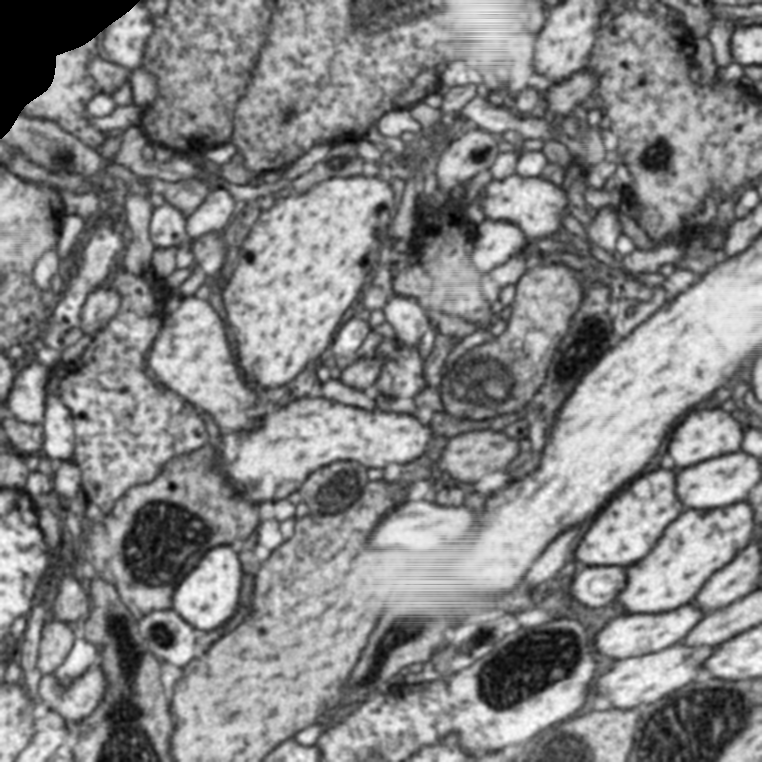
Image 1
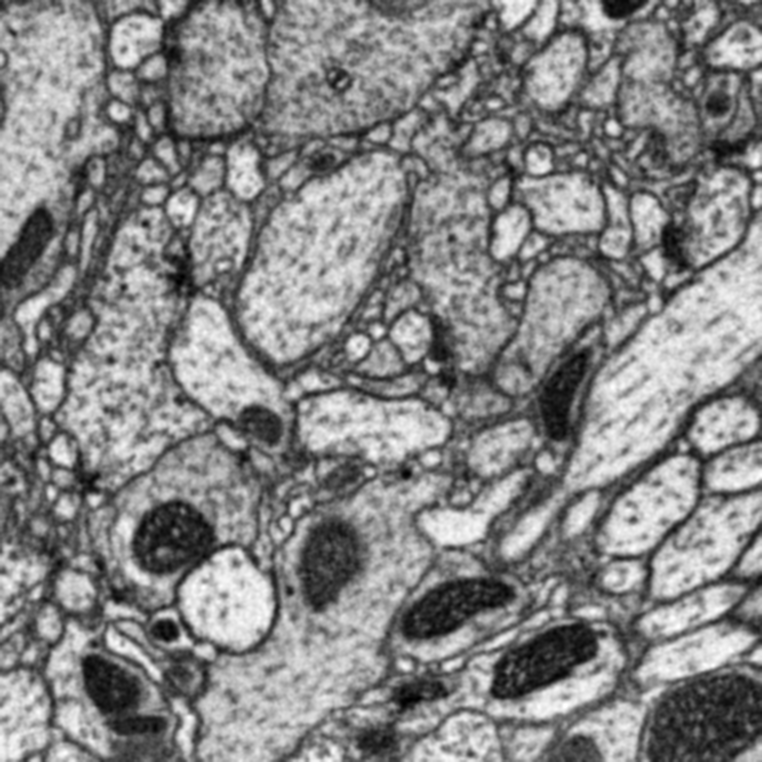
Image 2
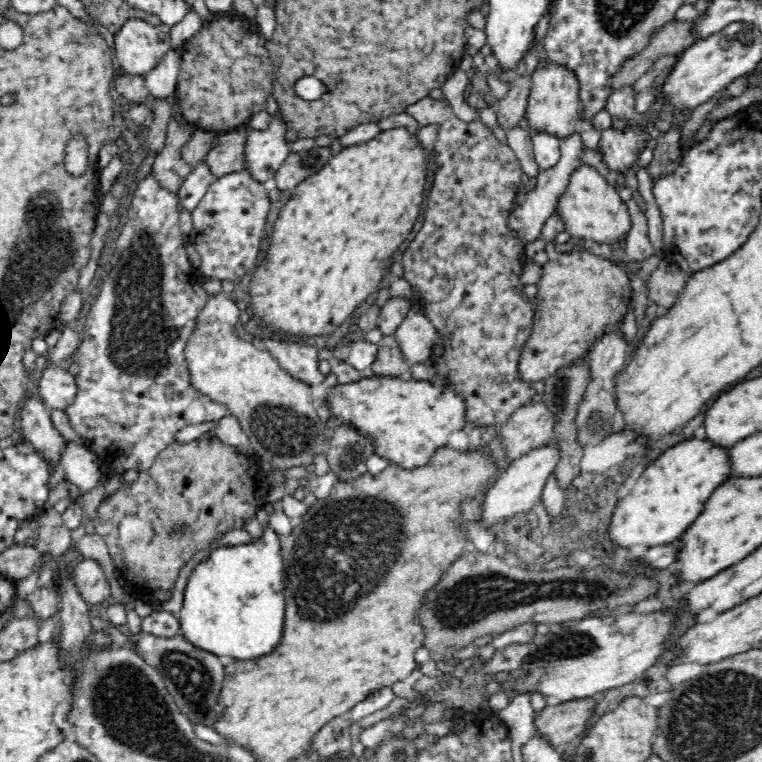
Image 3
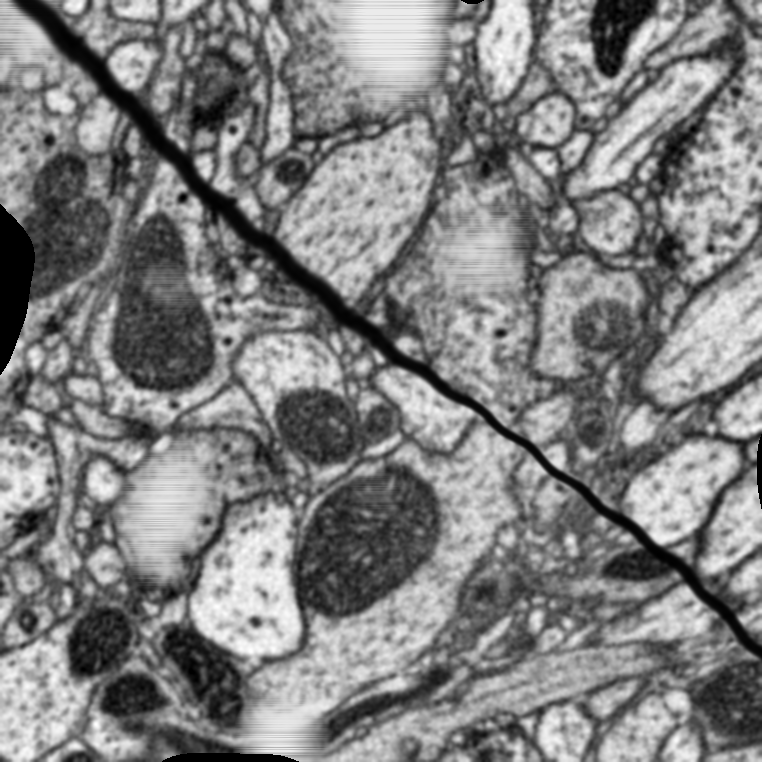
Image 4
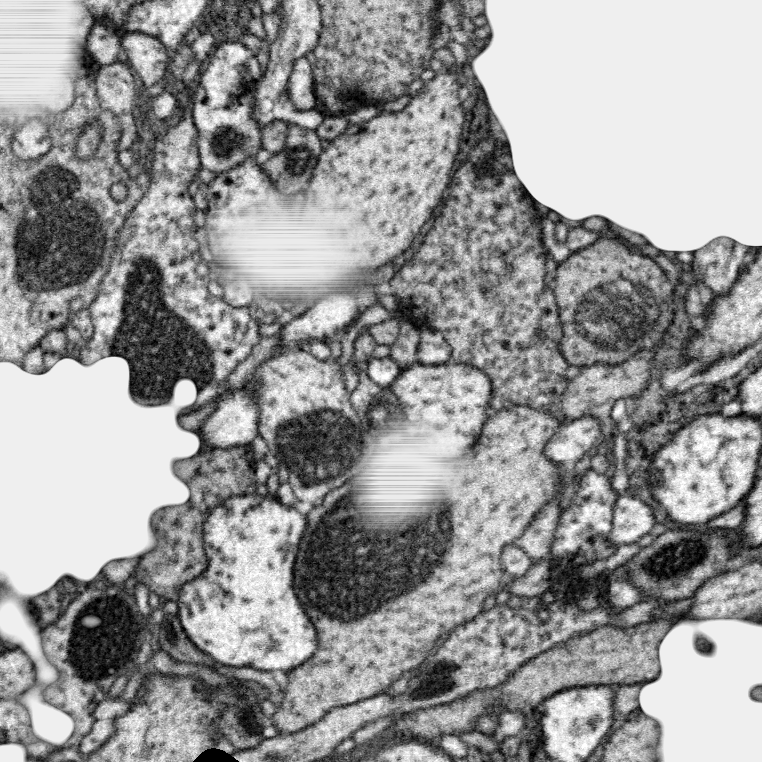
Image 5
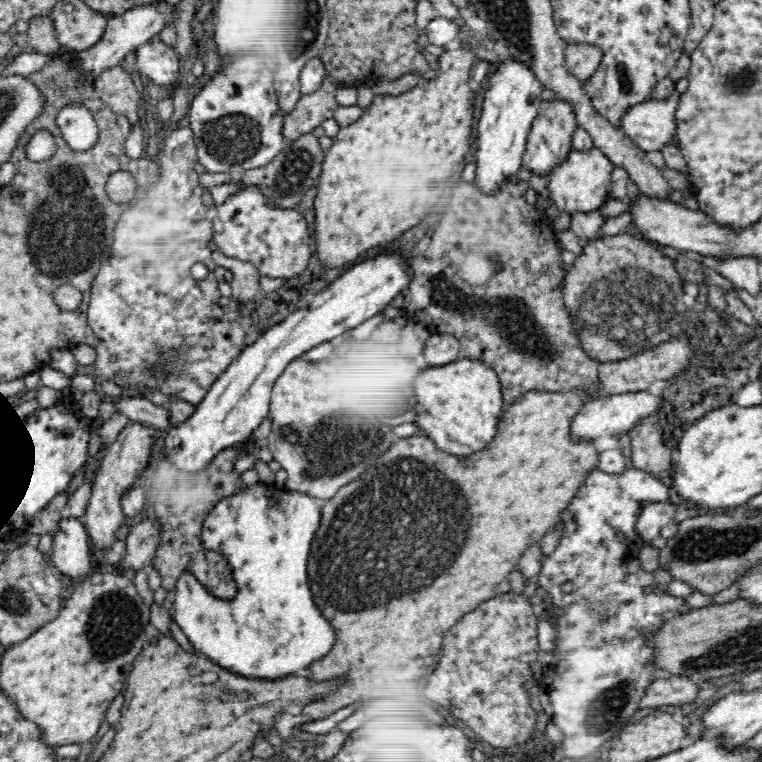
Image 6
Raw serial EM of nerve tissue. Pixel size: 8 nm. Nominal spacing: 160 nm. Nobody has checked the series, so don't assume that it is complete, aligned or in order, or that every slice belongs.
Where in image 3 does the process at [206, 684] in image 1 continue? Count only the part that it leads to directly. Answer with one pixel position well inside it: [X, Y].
[356, 567]

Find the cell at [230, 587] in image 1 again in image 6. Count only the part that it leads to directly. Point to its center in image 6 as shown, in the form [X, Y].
[272, 629]

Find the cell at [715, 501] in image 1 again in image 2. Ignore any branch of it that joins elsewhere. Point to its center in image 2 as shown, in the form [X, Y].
[748, 466]

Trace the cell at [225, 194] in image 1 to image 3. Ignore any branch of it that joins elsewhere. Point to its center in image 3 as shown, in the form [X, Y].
[264, 151]

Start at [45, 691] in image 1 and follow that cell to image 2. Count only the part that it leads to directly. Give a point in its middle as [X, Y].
[100, 700]

